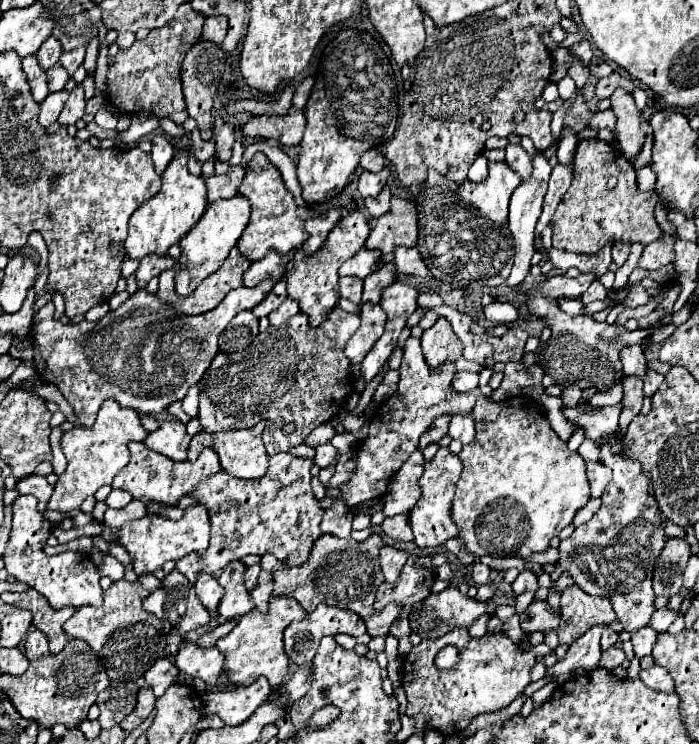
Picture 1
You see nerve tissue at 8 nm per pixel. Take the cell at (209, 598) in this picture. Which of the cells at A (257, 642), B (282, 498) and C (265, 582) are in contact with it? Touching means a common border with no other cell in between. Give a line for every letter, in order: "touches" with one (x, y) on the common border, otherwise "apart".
A: apart
B: touches (205, 572)
C: apart

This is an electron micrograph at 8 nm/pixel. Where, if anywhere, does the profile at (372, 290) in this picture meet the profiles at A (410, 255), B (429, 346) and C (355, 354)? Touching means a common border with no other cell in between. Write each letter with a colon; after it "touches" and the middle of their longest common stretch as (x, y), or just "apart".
A: touches (395, 266)
B: apart
C: touches (370, 301)

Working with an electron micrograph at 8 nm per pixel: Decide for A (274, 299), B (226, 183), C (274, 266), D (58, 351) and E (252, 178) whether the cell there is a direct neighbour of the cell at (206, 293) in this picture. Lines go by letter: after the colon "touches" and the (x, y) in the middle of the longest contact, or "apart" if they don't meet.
A: apart
B: apart
C: touches (245, 271)
D: touches (198, 313)
E: touches (243, 254)

